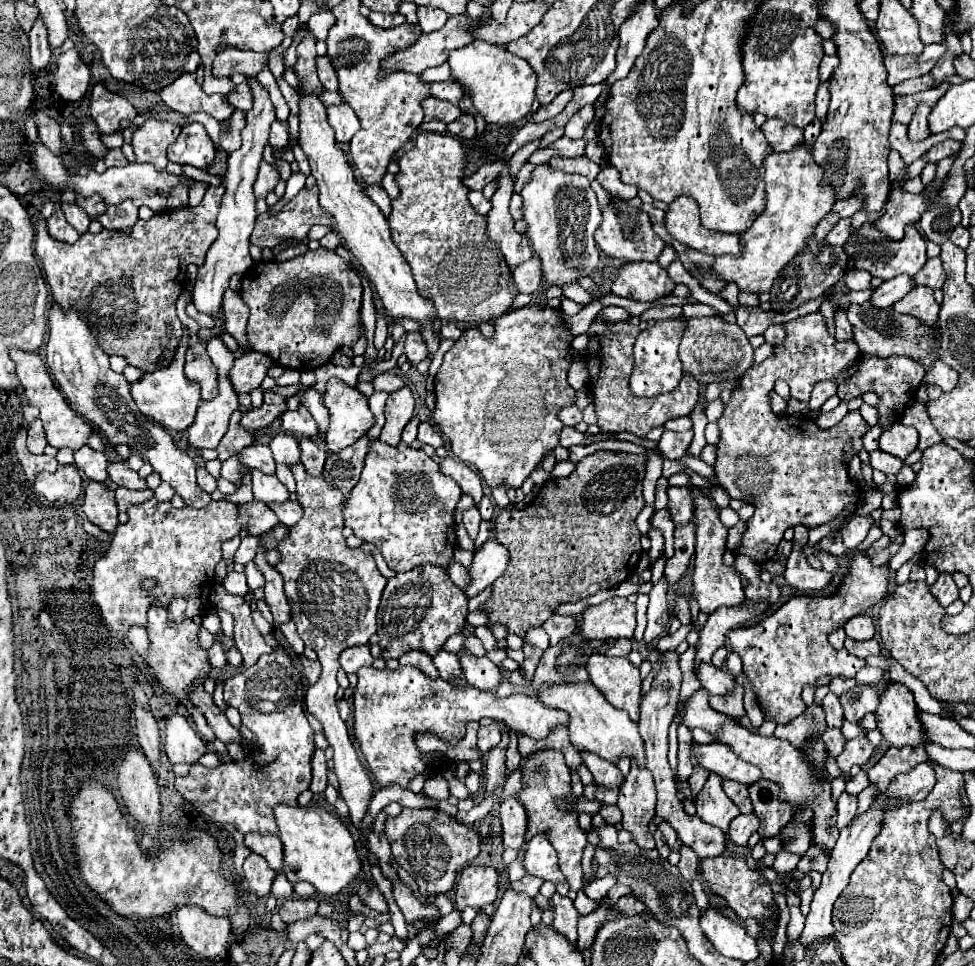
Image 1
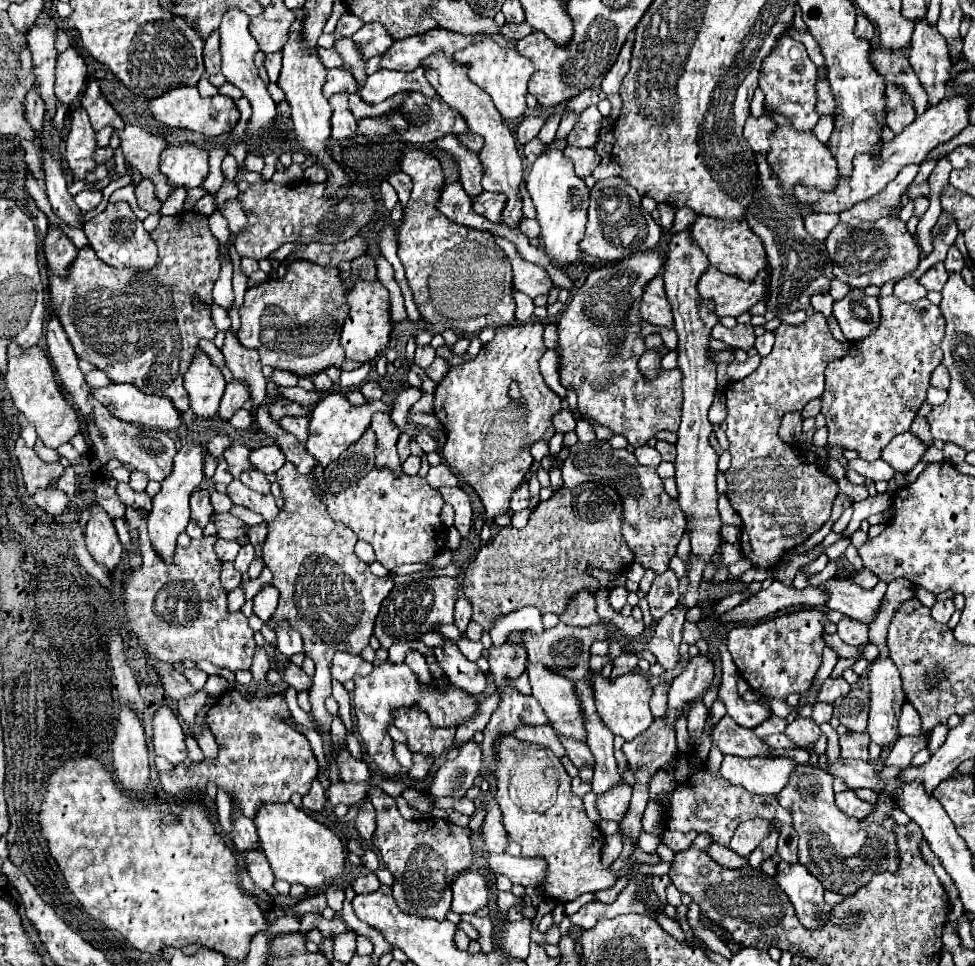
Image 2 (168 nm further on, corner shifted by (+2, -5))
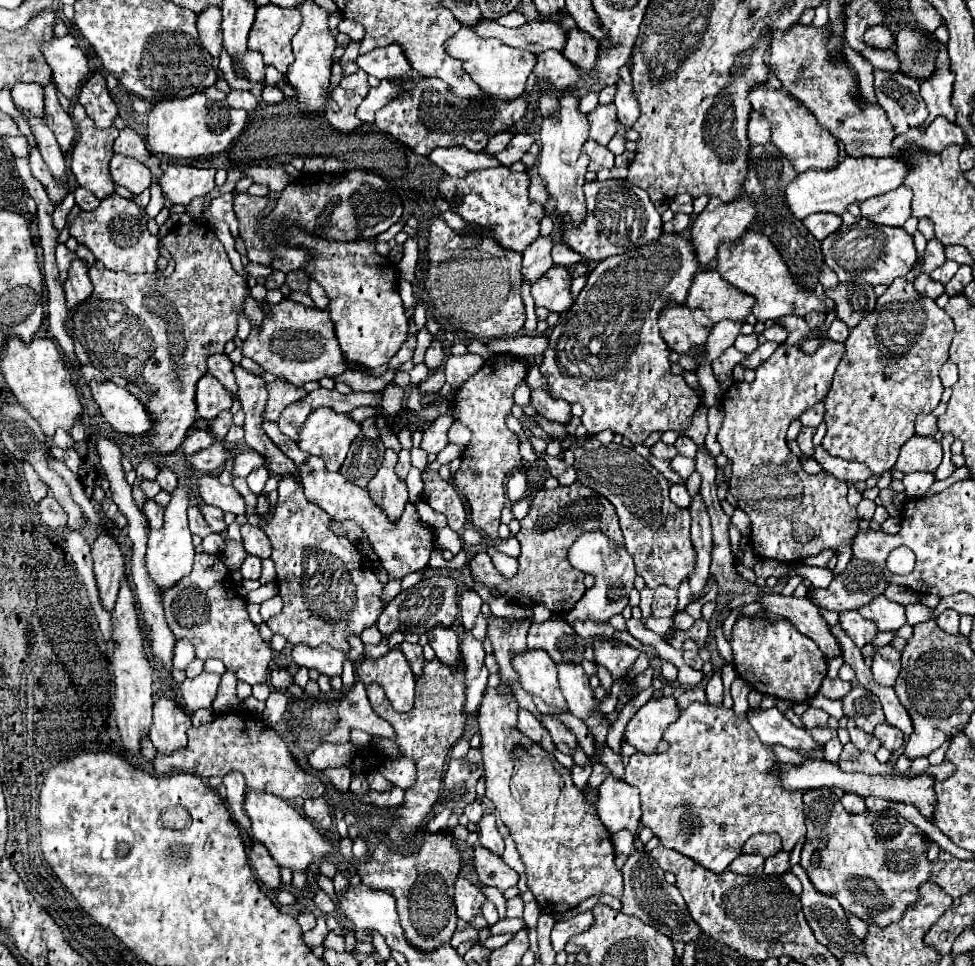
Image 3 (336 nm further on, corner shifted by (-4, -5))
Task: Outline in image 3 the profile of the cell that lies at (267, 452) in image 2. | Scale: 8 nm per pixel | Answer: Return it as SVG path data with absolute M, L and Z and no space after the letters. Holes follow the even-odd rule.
M253 450L241 452L241 454L237 454L237 456L233 458L231 476L233 476L233 478L237 478L237 476L245 478L245 476L249 476L249 472L251 472L253 468L259 468L259 466L267 466L265 458L263 458L259 452L253 452Z

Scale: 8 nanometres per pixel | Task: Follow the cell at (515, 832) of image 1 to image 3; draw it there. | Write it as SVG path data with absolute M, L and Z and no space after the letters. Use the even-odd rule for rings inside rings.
M487 814L481 818L479 822L479 842L491 850L493 854L501 856L503 850L505 850L505 844L503 844L503 836L499 834L497 826L495 826L495 816L493 814Z

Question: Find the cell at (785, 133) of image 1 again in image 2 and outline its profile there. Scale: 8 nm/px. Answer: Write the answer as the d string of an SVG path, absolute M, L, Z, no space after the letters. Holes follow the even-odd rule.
M749 116L747 124L745 124L745 138L749 142L749 146L753 148L753 152L769 152L769 136L775 132L775 122L767 116L761 118L753 118Z

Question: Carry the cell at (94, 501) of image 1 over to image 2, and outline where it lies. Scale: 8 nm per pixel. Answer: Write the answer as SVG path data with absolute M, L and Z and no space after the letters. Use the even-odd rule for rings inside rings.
M97 502L91 504L89 512L91 516L85 524L87 550L99 564L107 566L107 570L115 570L115 566L121 562L123 546L113 528L113 518Z

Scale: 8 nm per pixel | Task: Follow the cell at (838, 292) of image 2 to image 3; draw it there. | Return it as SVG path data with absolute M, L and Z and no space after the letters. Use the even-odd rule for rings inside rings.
M826 265L821 267L821 274L819 274L819 282L823 284L823 288L833 288L833 286L837 286L839 284L839 280L837 280L837 276L829 270Z

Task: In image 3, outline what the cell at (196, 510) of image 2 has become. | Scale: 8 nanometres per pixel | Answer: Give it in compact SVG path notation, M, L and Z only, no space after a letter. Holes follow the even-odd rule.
M189 506L189 530L191 530L191 534L197 534L197 536L201 536L201 538L213 534L213 530L211 530L209 524L203 520L203 516L201 516L201 512L199 512L197 506Z

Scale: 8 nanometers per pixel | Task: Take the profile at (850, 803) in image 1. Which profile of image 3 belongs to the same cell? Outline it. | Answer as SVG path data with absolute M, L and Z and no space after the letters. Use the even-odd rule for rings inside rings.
M845 792L845 794L841 796L841 804L843 804L843 808L845 808L847 812L851 812L851 814L861 814L861 812L867 812L865 802L863 802L863 798L861 798L859 794Z

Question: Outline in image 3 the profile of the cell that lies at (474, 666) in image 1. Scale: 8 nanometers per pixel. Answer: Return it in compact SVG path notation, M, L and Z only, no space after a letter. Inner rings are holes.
M433 628L429 634L429 644L435 650L435 656L447 664L453 666L461 660L461 652L459 652L459 638L455 634L453 628Z

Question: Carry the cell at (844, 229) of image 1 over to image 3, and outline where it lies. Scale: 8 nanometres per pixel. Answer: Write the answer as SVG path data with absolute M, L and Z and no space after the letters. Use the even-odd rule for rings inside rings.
M899 186L897 190L879 198L865 200L861 204L861 216L883 226L903 226L911 216L911 198L913 192L905 186Z

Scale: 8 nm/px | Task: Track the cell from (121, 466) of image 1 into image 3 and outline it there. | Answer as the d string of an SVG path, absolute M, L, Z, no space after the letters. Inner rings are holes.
M147 500L145 502L145 518L149 520L149 526L153 530L161 528L163 526L163 508L155 500Z

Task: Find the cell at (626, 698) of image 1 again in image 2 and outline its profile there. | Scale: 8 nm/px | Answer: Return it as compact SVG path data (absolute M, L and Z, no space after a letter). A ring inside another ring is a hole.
M591 672L591 686L593 686L593 698L597 704L597 712L603 720L603 724L615 734L623 736L625 740L633 740L637 734L645 732L649 724L653 722L653 714L649 710L649 694L651 686L641 672L629 672L615 680L601 676L601 672Z

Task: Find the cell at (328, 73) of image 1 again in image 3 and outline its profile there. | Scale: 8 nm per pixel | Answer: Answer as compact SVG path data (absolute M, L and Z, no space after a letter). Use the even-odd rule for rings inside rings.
M357 70L357 72L351 74L351 76L345 76L345 78L341 80L341 86L343 86L343 88L349 88L349 90L353 90L353 92L357 92L361 98L365 98L367 92L369 92L367 74L365 74L363 70Z

